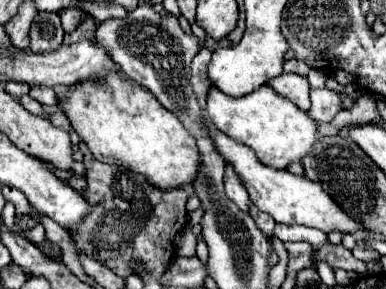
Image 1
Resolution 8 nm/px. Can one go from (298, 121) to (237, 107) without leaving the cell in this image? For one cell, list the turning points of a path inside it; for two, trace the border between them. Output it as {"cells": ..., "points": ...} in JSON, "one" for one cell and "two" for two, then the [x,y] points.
{"cells":"one","points":[[269,108]]}

